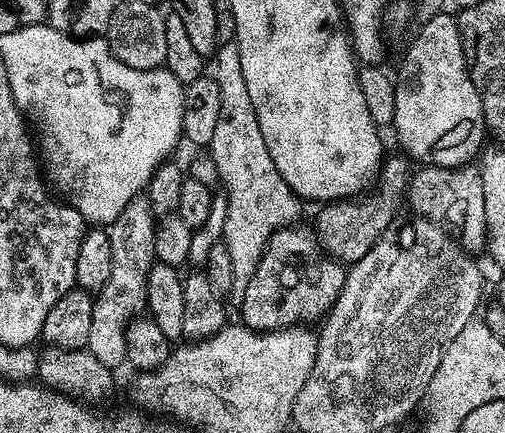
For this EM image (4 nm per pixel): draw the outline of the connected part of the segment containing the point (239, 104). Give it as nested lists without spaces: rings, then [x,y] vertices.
[[[236,40],[218,44],[211,61],[211,75],[219,83],[219,123],[215,123],[215,135],[211,156],[224,185],[227,199],[227,223],[223,244],[231,251],[231,263],[235,270],[233,293],[245,292],[251,275],[259,267],[259,259],[269,246],[271,235],[288,229],[301,213],[303,202],[283,183],[283,175],[275,171],[271,151],[263,143],[261,120],[255,115],[251,91],[247,91],[247,79],[243,79],[243,63],[239,63],[239,47]]]

